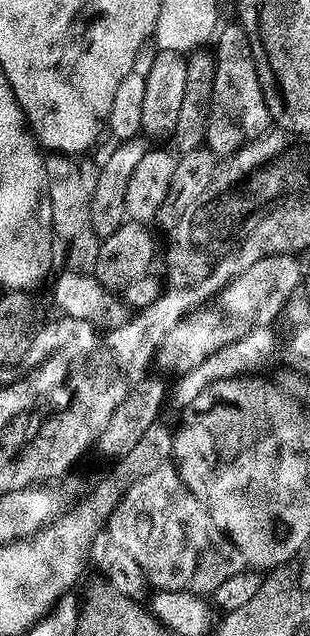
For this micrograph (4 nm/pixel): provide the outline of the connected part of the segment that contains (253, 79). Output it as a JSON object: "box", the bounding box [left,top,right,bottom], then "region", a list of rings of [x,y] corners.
{"box":[204,24,272,156],"region":[[[240,24],[233,25],[223,25],[217,31],[218,47],[213,47],[212,50],[216,64],[216,80],[212,84],[212,100],[204,145],[207,150],[219,156],[235,154],[242,146],[261,138],[272,126],[250,41]]]}

